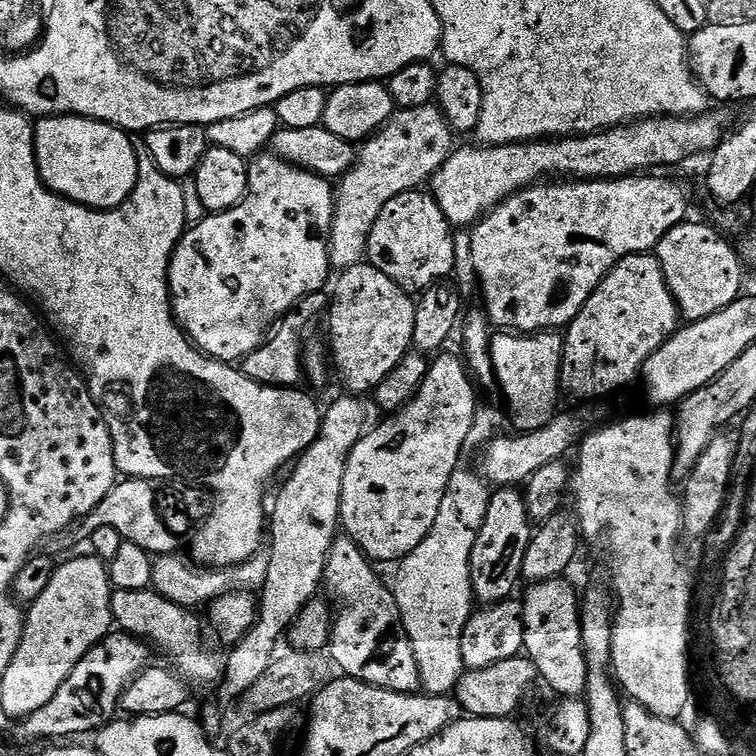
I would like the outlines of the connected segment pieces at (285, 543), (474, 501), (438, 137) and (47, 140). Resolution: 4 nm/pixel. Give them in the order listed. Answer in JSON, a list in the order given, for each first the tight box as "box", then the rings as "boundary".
[{"box":[198,394,367,738],"boundary":[[[343,394],[325,409],[321,417],[319,434],[314,443],[297,457],[288,480],[281,488],[274,510],[270,512],[270,554],[267,557],[267,574],[258,600],[257,620],[226,656],[224,675],[216,692],[216,700],[202,708],[198,723],[210,738],[216,738],[224,724],[224,708],[234,700],[247,695],[254,682],[269,669],[276,646],[282,634],[287,633],[301,610],[317,597],[323,585],[325,566],[330,546],[340,526],[340,504],[345,464],[352,448],[367,429],[366,408],[359,397]]]},{"box":[394,466,492,696],"boundary":[[[467,466],[456,469],[446,486],[442,506],[438,506],[438,518],[434,518],[434,526],[430,526],[426,538],[422,538],[414,551],[399,561],[397,568],[400,569],[396,572],[394,591],[398,610],[410,638],[410,646],[414,646],[414,658],[418,658],[421,689],[430,696],[455,693],[456,683],[466,671],[462,662],[462,630],[474,611],[470,554],[474,550],[474,538],[478,538],[478,530],[482,530],[482,522],[486,518],[486,510],[492,497],[488,481],[473,469],[472,472]]]},{"box":[328,103,454,270],"boundary":[[[435,103],[393,112],[387,124],[359,145],[356,163],[334,188],[336,205],[328,235],[328,263],[343,270],[361,263],[368,251],[368,239],[378,214],[390,198],[427,185],[454,151],[454,133],[448,119]]]},{"box":[34,116,139,211],"boundary":[[[86,116],[39,117],[34,124],[40,178],[52,192],[88,208],[108,211],[128,200],[139,180],[139,153],[123,128]]]}]

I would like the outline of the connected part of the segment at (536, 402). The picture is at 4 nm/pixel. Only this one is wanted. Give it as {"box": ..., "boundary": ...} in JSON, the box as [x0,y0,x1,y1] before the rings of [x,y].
{"box":[492,330,564,433],"boundary":[[[545,330],[535,334],[496,334],[492,337],[492,361],[494,362],[494,370],[496,371],[496,383],[499,391],[504,391],[504,400],[508,403],[508,412],[512,415],[512,424],[517,433],[529,432],[530,430],[538,430],[542,426],[546,426],[546,422],[552,419],[554,413],[557,411],[556,399],[562,396],[562,389],[560,387],[560,363],[564,357],[564,338],[559,331]]]}

